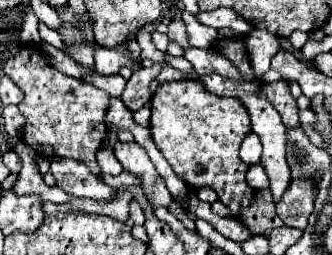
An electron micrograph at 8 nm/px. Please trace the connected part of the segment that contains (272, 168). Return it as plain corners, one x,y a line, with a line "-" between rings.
205,75
205,77
201,77
201,81
203,81
203,85
205,85
211,93
215,93
215,95
239,97
239,99
245,103
245,107
247,107
247,111
249,111
249,115
251,115
251,127
253,127
253,131
259,135
259,139
261,139
261,143
263,143
261,165
263,165
263,169
267,171
267,175
269,175
269,179
271,179
271,187
269,187
269,189
271,189
271,197
273,197
275,203
279,203
281,197
283,197
283,193
287,191
287,187
289,187
289,183
291,183
289,165
287,165
287,161
285,161
285,125
283,125
279,113
273,109
273,105
271,105
265,97
257,95
257,89
259,89
259,85
261,85
263,81
257,79
257,81
249,81
249,85
247,85
247,81
231,81
231,79
223,79
221,75

